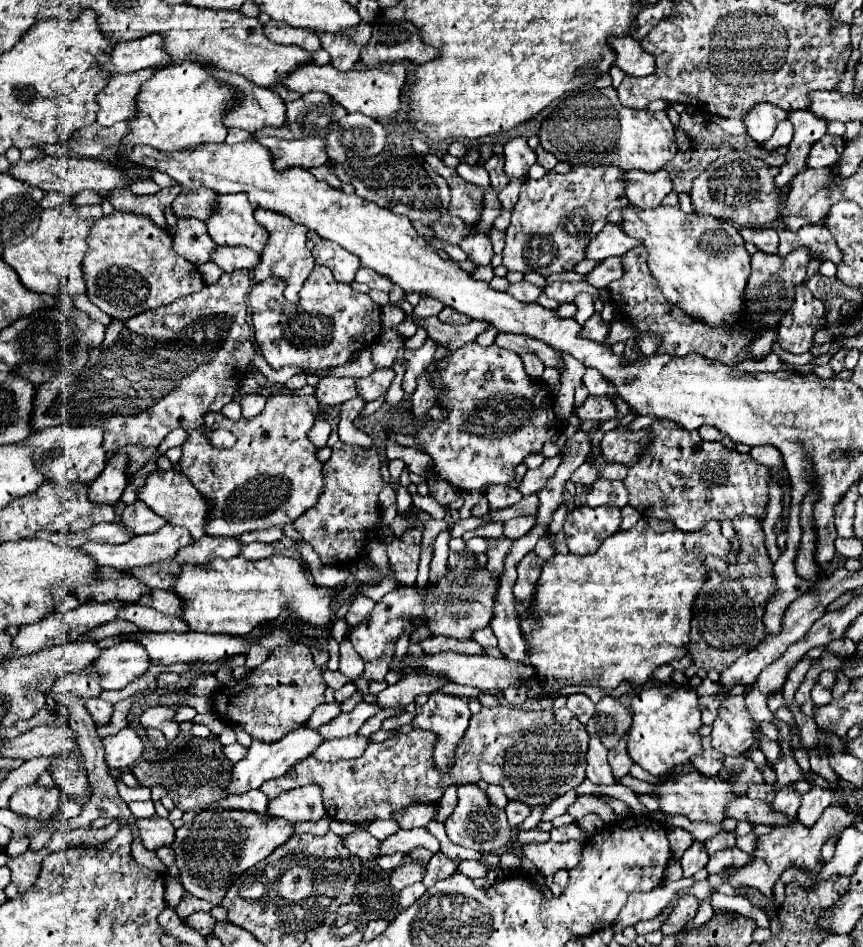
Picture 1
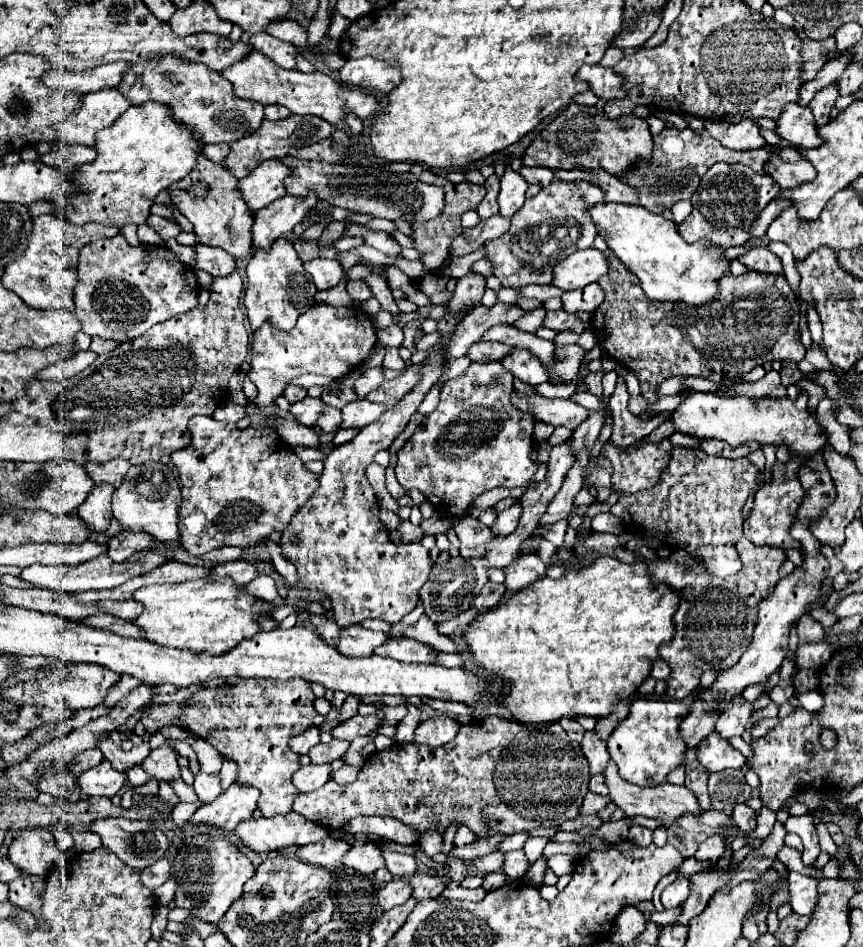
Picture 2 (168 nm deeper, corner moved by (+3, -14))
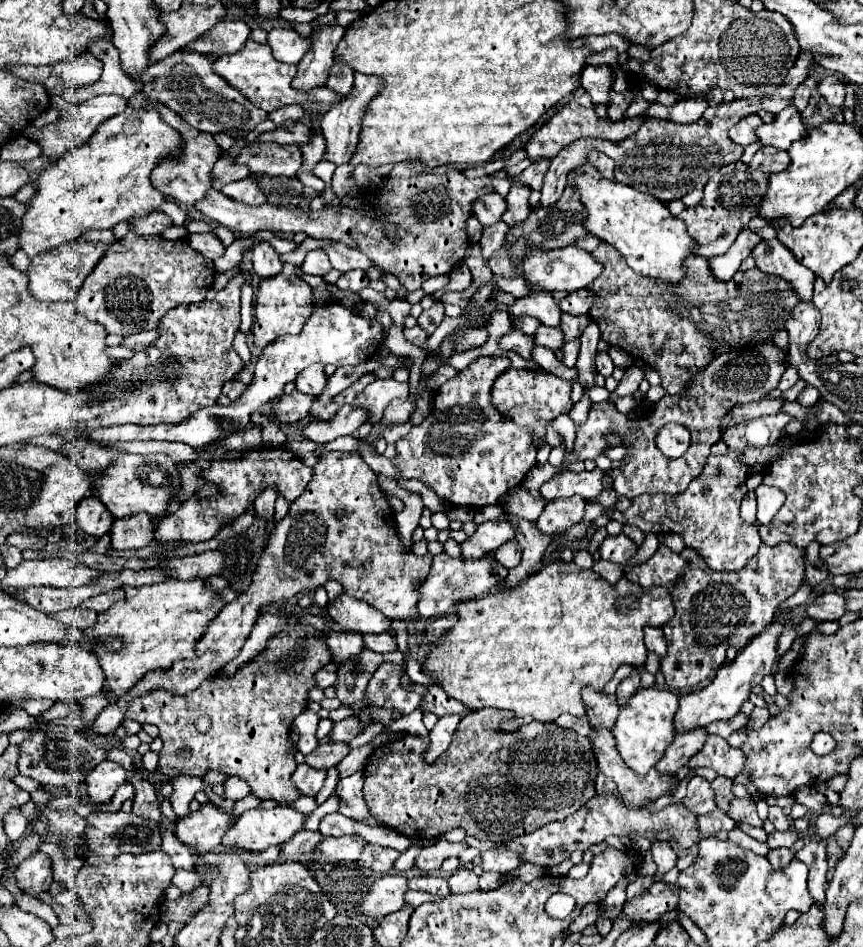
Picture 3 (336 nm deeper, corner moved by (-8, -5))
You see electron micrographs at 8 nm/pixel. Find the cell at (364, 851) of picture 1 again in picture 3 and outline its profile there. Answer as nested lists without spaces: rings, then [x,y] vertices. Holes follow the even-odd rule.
[[[300,831],[294,837],[290,837],[288,841],[284,841],[280,845],[280,853],[282,857],[292,857],[292,855],[310,855],[314,845],[318,845],[318,841],[322,839],[320,831]]]

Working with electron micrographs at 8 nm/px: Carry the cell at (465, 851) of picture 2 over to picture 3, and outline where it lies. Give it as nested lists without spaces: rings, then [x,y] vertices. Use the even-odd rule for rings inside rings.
[[[438,841],[436,845],[430,845],[430,847],[422,847],[418,857],[416,857],[416,863],[414,867],[418,871],[424,871],[424,873],[432,873],[436,871],[438,867],[442,867],[442,863],[448,859],[448,857],[456,857],[460,851],[464,851],[468,845],[464,841],[460,843],[448,843],[448,841]]]

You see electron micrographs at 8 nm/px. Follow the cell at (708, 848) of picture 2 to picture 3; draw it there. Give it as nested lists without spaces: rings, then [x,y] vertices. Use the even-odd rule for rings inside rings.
[[[712,811],[704,817],[698,817],[698,831],[702,837],[710,837],[710,835],[720,835],[726,827],[724,827],[724,811]]]

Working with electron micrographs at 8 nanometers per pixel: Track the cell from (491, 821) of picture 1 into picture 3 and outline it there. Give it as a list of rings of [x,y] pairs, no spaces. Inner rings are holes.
[[[458,869],[448,879],[448,885],[452,893],[472,893],[472,891],[478,891],[478,875],[470,869]]]

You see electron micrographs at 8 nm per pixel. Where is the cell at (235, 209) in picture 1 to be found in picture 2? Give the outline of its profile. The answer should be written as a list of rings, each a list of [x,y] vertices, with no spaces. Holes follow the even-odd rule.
[[[199,154],[199,166],[183,178],[183,182],[177,182],[175,186],[169,186],[171,202],[177,204],[181,214],[193,224],[193,232],[201,244],[217,246],[229,252],[235,258],[247,258],[253,252],[253,238],[251,238],[251,226],[253,226],[253,212],[249,210],[247,202],[243,200],[241,190],[237,188],[239,180],[231,176],[229,170],[225,170],[221,164],[211,162],[203,154]],[[205,180],[211,186],[211,194],[207,198],[195,198],[189,196],[185,190],[193,186],[193,182]]]

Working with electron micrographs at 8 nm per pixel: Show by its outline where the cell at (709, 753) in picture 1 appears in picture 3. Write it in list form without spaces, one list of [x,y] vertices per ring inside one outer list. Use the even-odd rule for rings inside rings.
[[[694,775],[690,781],[688,781],[688,793],[686,797],[682,799],[682,803],[696,815],[706,815],[710,811],[716,809],[716,803],[714,803],[714,791],[710,787],[710,783],[704,779],[704,777],[698,777]]]

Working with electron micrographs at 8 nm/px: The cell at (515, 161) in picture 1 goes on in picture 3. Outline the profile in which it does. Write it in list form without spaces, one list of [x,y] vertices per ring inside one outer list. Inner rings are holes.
[[[512,179],[512,189],[510,189],[510,195],[506,197],[506,203],[508,203],[508,209],[506,213],[502,215],[502,221],[508,225],[508,227],[514,227],[518,223],[522,223],[528,215],[530,215],[530,205],[528,205],[528,197],[530,197],[530,189],[516,183]]]

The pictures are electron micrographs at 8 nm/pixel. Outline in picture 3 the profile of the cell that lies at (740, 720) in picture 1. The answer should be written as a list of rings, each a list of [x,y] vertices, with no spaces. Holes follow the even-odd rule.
[[[708,735],[704,747],[690,759],[688,767],[698,769],[698,767],[710,767],[718,775],[734,779],[742,773],[744,765],[744,753],[736,747],[730,747],[722,737]]]

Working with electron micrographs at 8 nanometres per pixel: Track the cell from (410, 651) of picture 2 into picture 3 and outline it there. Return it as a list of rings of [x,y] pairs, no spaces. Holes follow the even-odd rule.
[[[388,633],[366,635],[364,647],[370,651],[376,651],[376,653],[390,653],[390,651],[396,651],[396,637],[388,635]]]

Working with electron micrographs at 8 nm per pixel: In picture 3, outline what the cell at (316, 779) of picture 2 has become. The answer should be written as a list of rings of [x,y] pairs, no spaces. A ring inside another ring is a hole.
[[[298,765],[292,773],[292,783],[300,791],[300,795],[316,795],[326,779],[326,771],[322,769],[310,769],[308,765]]]

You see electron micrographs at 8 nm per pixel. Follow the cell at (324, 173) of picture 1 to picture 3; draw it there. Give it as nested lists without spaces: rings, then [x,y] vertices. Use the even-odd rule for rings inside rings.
[[[260,241],[254,249],[252,249],[252,267],[254,267],[254,273],[260,277],[260,279],[270,279],[274,275],[278,275],[282,271],[282,261],[278,259],[278,253],[266,243],[266,241]]]

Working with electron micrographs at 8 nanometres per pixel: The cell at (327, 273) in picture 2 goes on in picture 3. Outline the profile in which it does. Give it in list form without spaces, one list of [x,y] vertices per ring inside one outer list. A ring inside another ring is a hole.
[[[310,251],[302,263],[302,271],[310,275],[326,275],[330,271],[330,261],[324,251]]]

